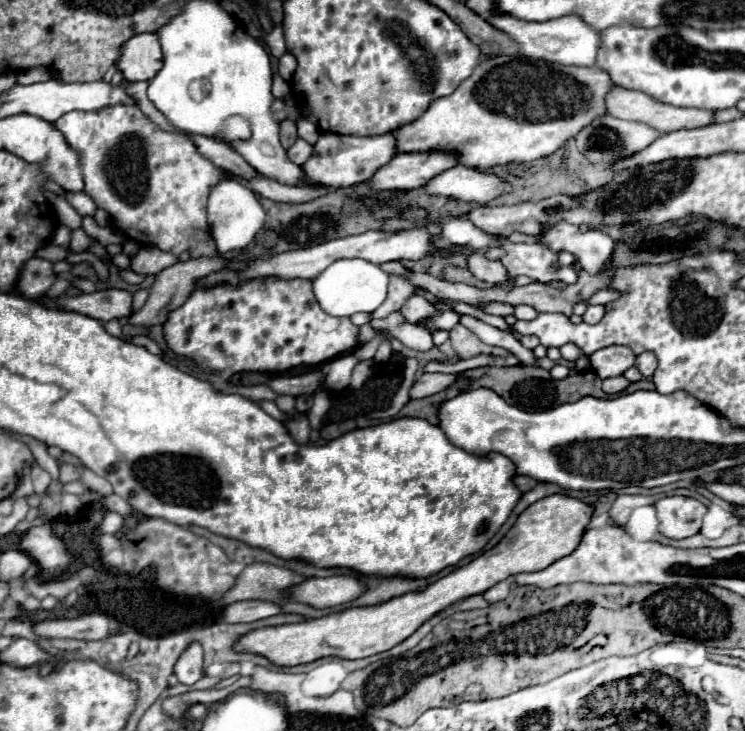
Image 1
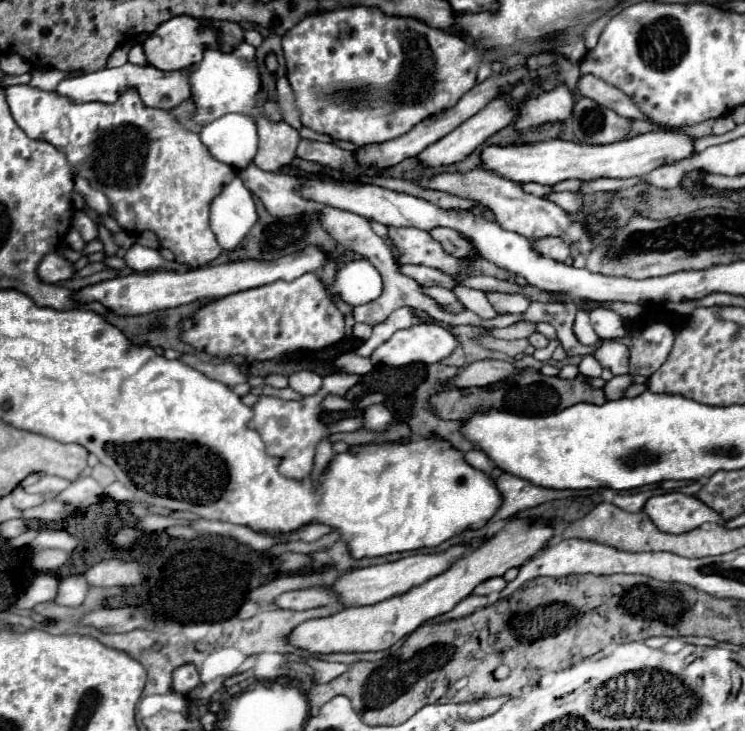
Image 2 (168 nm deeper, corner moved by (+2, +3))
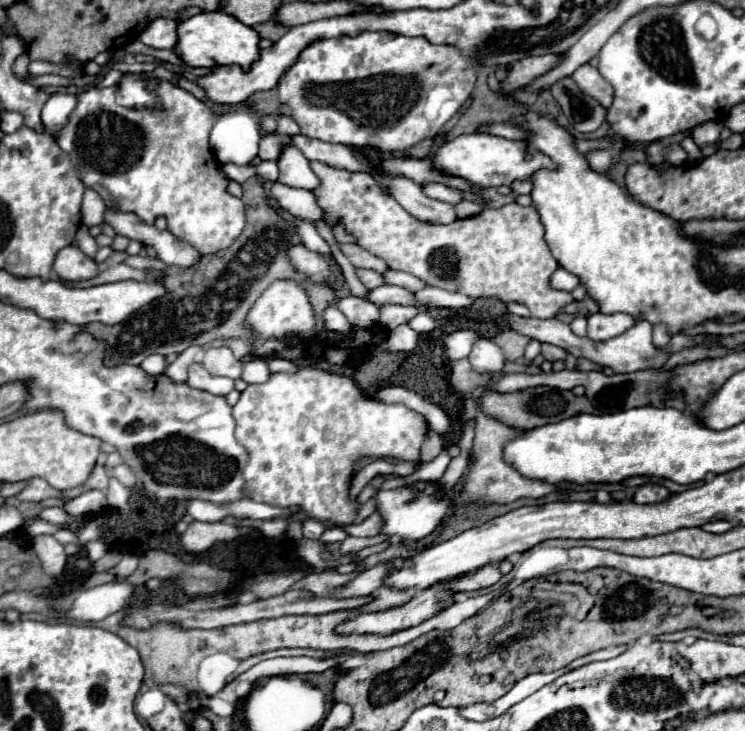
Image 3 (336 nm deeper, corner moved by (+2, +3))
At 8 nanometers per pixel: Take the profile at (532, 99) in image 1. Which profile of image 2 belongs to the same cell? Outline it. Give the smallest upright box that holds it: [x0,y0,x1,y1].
[518,85,576,129]

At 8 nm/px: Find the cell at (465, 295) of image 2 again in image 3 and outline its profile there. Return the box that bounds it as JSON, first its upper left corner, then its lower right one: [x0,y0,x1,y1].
[384,271,428,291]

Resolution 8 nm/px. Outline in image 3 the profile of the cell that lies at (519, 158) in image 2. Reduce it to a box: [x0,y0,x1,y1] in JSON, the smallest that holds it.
[432,133,558,187]

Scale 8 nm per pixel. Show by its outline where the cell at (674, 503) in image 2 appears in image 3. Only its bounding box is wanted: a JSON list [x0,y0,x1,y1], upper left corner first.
[634,485,670,505]

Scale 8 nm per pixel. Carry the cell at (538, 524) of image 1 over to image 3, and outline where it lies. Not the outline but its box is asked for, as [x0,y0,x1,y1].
[334,583,454,637]

